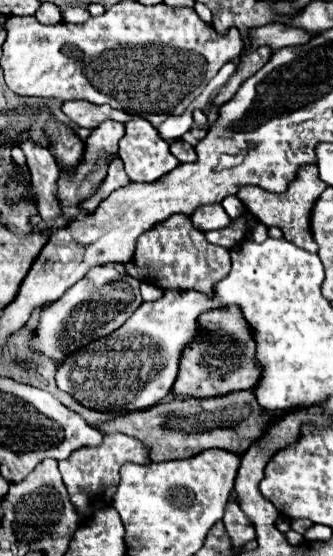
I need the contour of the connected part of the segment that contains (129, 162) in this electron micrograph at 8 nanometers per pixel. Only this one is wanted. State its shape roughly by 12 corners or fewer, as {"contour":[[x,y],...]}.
{"contour":[[139,116],[125,124],[119,158],[131,182],[173,168],[169,142]]}

